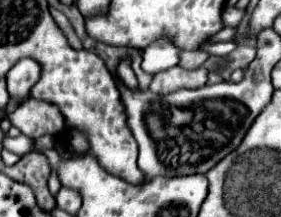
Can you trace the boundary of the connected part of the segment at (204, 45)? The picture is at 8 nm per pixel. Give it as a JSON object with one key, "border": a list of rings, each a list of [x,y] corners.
{"border":[[[204,39],[198,49],[200,49],[200,51],[206,51],[208,55],[220,55],[220,57],[224,57],[224,55],[228,55],[230,51],[236,49],[236,43],[234,43],[234,41],[230,41],[230,43],[224,43],[224,41],[212,43],[212,41]]]}

